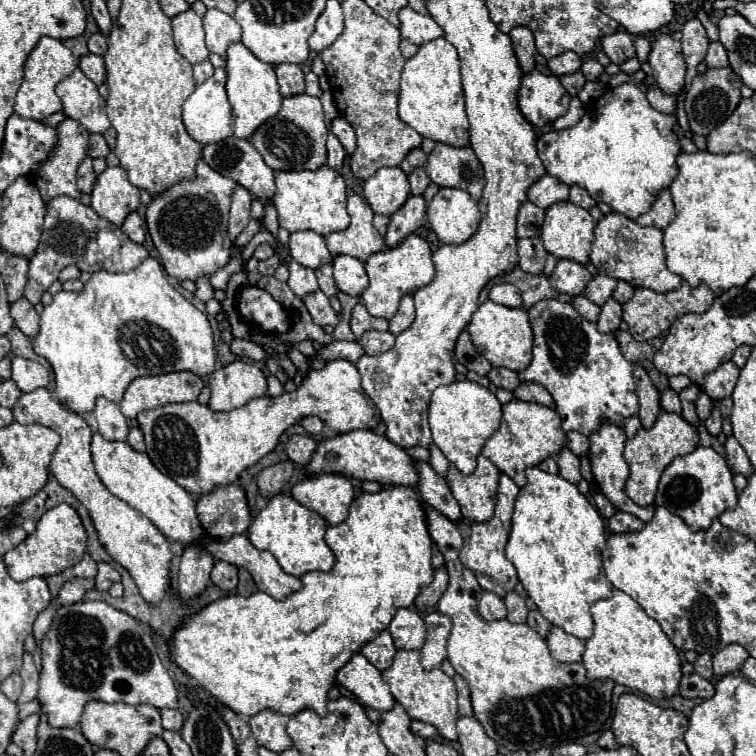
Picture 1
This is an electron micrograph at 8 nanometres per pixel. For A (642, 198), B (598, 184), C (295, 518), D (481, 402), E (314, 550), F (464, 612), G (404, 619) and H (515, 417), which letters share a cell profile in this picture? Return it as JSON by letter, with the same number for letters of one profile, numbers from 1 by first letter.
{"A":1,"B":1,"C":2,"D":3,"E":2,"F":4,"G":5,"H":6}

